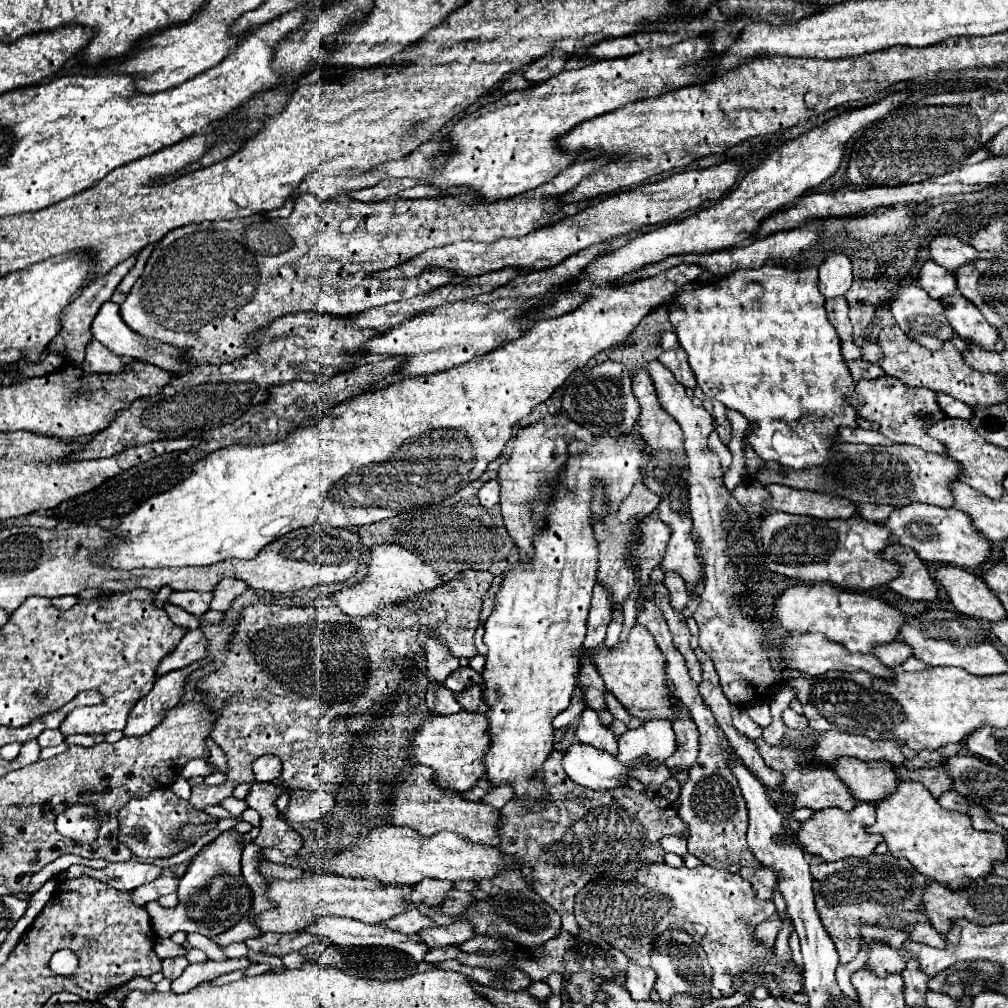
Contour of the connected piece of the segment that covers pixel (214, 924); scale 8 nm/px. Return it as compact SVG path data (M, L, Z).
M234 829L220 833L214 841L206 843L200 853L190 861L186 873L180 879L176 891L180 903L174 909L164 909L158 903L146 905L146 911L152 919L152 927L158 937L172 937L176 931L214 937L228 931L248 915L252 907L252 893L240 873L242 847L242 833Z

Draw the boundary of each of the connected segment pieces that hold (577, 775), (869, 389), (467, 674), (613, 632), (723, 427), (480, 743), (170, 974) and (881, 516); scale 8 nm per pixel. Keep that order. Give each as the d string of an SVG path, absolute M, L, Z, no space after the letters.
M568 745L562 751L562 767L576 785L588 789L616 789L626 785L624 765L592 745Z
M884 375L880 379L858 381L856 393L864 399L864 403L858 403L858 401L852 403L856 413L866 421L878 423L880 425L878 433L882 433L884 437L888 437L894 443L910 443L910 445L916 445L930 453L944 453L944 445L940 445L940 441L926 435L928 425L934 425L936 421L944 419L944 413L940 411L940 407L936 403L934 391L924 389L924 387L908 387L908 385L900 383L896 377Z
M460 667L460 669L456 669L454 673L450 673L450 675L444 679L442 685L456 693L456 691L460 691L460 689L466 689L466 687L472 685L472 683L480 683L480 685L482 685L480 675L478 675L472 667Z
M617 609L613 611L613 618L607 627L605 645L608 649L612 649L618 642L620 634L622 632L623 625L623 610Z
M711 399L713 405L715 430L724 445L727 445L732 437L730 422L726 419L726 407L715 399Z
M456 713L456 715L430 715L424 717L422 723L408 733L408 749L406 761L420 763L434 769L436 777L434 783L442 789L450 791L466 791L470 789L480 777L484 777L482 757L488 751L488 735L486 735L486 721L480 713Z
M186 957L164 959L164 961L162 961L162 973L164 973L164 977L168 977L168 979L176 979L176 977L186 969L186 965L188 965Z
M858 505L858 517L872 521L872 523L882 523L894 507L890 505Z

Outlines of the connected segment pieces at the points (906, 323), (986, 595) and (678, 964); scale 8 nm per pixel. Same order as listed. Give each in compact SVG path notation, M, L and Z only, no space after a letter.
M900 285L890 301L890 311L898 327L928 349L940 349L942 341L954 333L942 313L942 303L916 285Z
M942 565L936 569L934 577L946 589L950 603L958 613L984 621L1000 621L1006 617L1006 609L998 597L972 571L954 565Z
M668 929L662 933L652 949L652 969L656 971L656 985L654 989L658 991L658 997L662 1001L670 1001L670 997L678 993L690 993L694 997L700 997L704 1001L712 999L712 969L706 961L704 949L688 935L682 933L680 929Z

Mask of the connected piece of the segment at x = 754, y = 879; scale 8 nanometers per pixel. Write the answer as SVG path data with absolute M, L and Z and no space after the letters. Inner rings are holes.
M742 867L738 873L754 887L754 891L760 899L772 899L772 889L776 885L776 873L772 873L772 869L764 869L764 867L746 869L746 867Z

